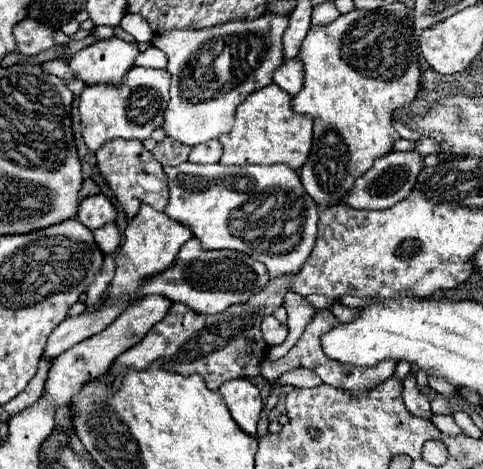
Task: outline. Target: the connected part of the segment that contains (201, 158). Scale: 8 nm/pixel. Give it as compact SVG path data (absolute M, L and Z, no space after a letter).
M210 140L210 142L194 146L194 150L190 154L190 160L196 162L196 164L208 164L208 162L220 162L220 156L222 156L220 142Z

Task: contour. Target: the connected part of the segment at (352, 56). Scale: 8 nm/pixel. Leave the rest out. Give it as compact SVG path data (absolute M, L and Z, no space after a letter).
M386 2L386 6L372 12L356 8L328 26L312 26L298 58L304 62L304 86L292 98L292 110L314 118L314 142L308 160L300 168L300 180L318 206L334 206L348 196L354 180L372 168L376 158L392 152L394 142L400 138L392 126L394 108L408 106L418 94L418 46L410 12L402 2Z

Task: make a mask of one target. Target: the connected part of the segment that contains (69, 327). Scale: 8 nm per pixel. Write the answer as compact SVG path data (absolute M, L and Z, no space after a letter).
M104 306L104 310L96 308L90 312L82 312L78 316L68 316L48 338L44 356L48 360L54 360L74 344L94 336L96 332L102 332L120 312L124 306Z

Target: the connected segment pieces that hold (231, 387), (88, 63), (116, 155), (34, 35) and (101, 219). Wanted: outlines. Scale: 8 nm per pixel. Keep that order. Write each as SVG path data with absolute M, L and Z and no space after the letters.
M236 378L236 380L224 382L218 392L224 398L236 424L246 434L256 436L256 426L262 412L262 400L260 400L258 388L246 378Z
M114 36L82 48L70 60L70 68L76 72L76 78L88 86L120 84L126 72L134 66L138 54L138 44L128 44Z
M112 138L96 152L96 158L98 158L100 174L104 176L104 180L114 190L114 194L116 194L118 202L122 204L124 212L128 214L128 218L134 218L140 204L150 204L156 210L166 208L166 202L168 202L166 174L164 174L160 162L156 162L152 158L152 154L142 146L140 140Z
M22 20L14 26L14 36L18 42L18 52L24 56L36 56L48 48L52 48L54 42L54 28L44 26L36 20Z
M96 194L96 196L88 196L80 202L80 212L78 212L78 220L88 226L90 230L96 230L108 222L116 220L116 208L110 202L108 196L104 194Z

